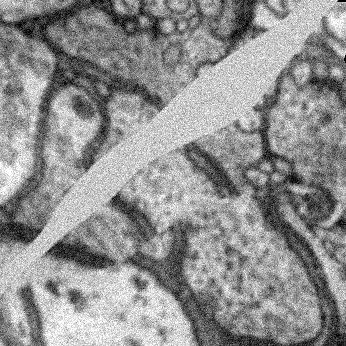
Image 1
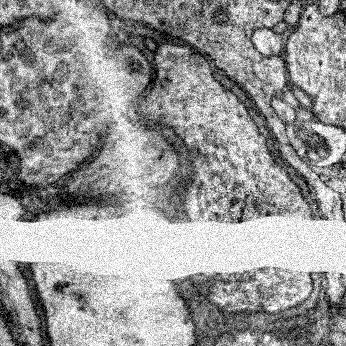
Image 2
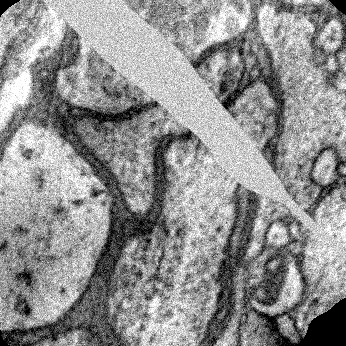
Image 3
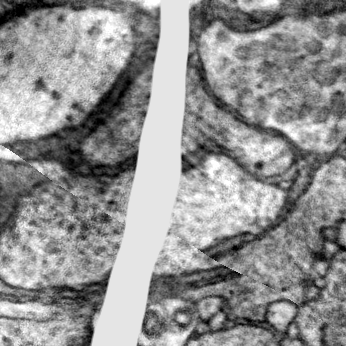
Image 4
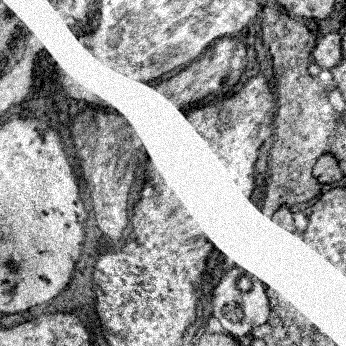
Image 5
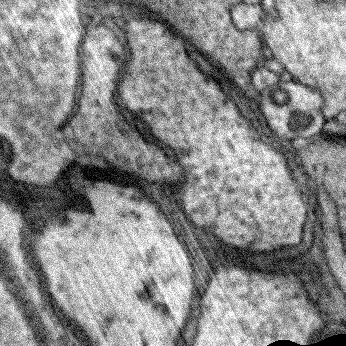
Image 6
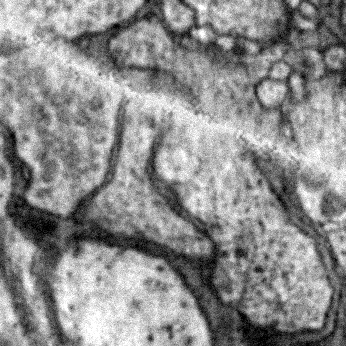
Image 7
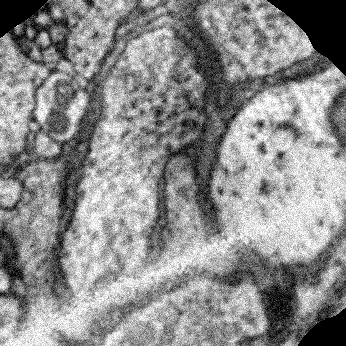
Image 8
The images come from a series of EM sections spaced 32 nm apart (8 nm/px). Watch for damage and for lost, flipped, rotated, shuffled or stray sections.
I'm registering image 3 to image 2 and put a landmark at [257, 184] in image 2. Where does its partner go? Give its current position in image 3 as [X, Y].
[185, 284]

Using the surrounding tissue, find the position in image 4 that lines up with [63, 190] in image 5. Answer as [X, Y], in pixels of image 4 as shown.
[84, 93]

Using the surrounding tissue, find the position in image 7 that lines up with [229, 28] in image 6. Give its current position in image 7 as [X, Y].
[253, 103]

